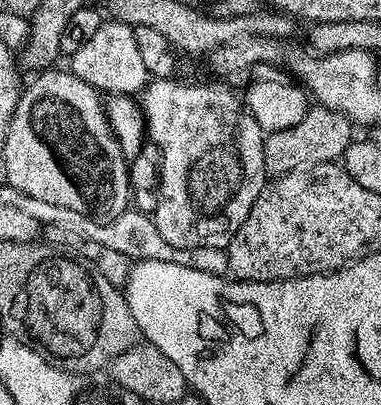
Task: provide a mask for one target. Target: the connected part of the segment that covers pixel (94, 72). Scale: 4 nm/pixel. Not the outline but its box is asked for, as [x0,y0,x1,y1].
[67,19,151,97]

